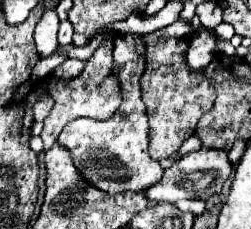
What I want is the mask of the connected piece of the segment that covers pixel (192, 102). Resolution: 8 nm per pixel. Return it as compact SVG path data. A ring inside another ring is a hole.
M181 37L161 41L157 47L147 49L147 69L143 73L143 103L147 107L147 117L149 117L149 155L157 161L169 159L179 149L179 143L183 143L183 139L195 133L195 125L199 117L205 111L209 111L215 101L213 85L201 75L201 71L191 71L185 67L185 53L190 43L187 37Z

